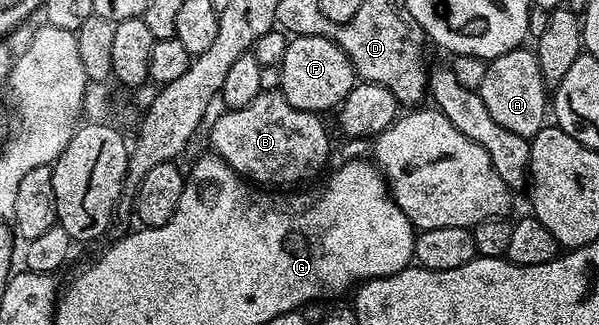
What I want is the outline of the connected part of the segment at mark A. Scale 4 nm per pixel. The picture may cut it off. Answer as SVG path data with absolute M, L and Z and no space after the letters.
M522 46L515 50L507 50L507 54L488 61L487 74L479 91L483 98L483 106L487 106L491 118L495 118L499 126L519 134L523 139L532 140L541 128L546 127L547 85L539 70L539 58L532 47Z

